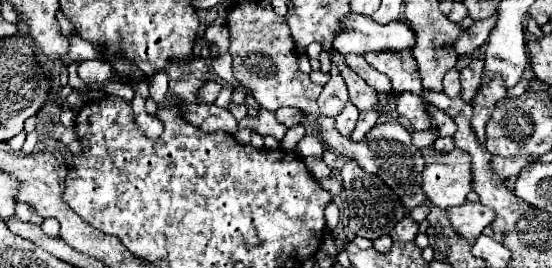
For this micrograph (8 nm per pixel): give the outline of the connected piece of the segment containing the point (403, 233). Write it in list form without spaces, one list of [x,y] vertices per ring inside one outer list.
[[[410,216],[402,218],[394,226],[394,230],[390,232],[390,236],[392,236],[394,242],[412,242],[416,238],[416,234],[418,234],[418,224]]]

